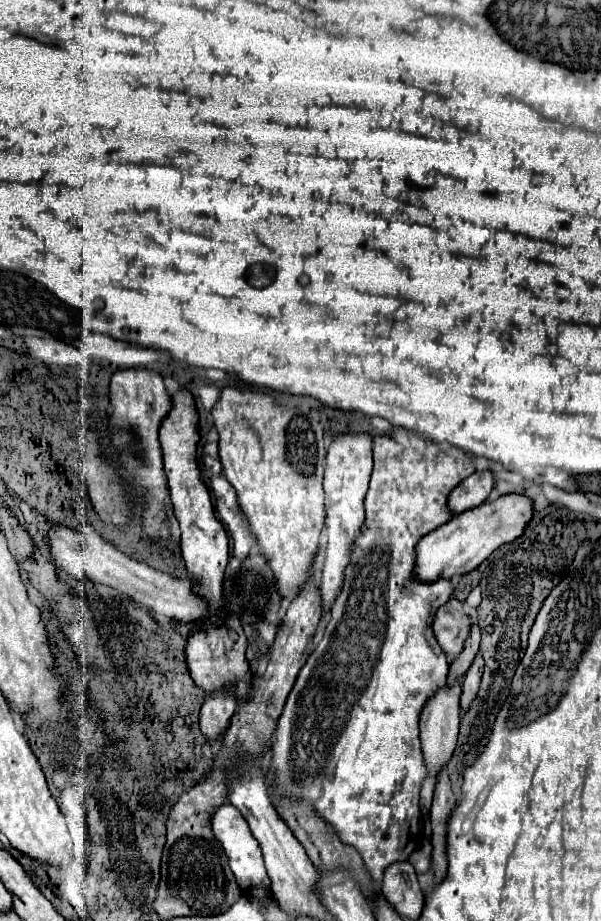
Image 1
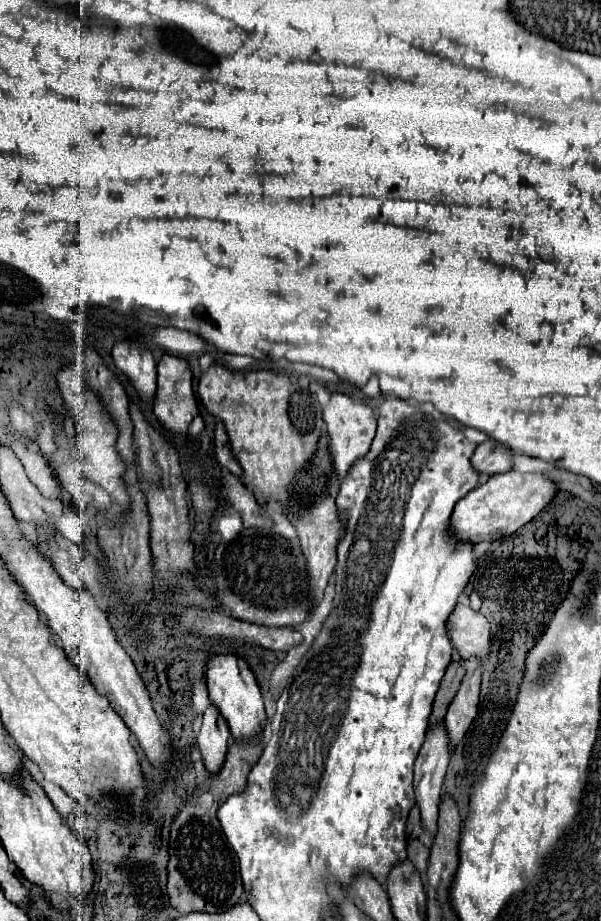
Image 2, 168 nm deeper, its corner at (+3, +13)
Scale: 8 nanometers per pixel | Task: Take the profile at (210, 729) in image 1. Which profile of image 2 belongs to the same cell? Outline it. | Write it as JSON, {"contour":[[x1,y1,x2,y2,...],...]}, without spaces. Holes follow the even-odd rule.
{"contour":[[210,704,204,712,202,730,196,738,196,746,200,748,200,754,208,772,216,774,218,768,222,766,228,750,228,740,230,740,230,730,224,716,218,712,214,704]]}

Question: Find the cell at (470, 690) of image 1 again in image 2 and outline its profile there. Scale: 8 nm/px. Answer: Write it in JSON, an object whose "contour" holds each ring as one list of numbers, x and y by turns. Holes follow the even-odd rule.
{"contour":[[476,670,470,678,462,680,454,700,448,706,448,714,444,720,450,734,450,746,456,746,470,728,478,710,478,694,480,694,480,672]]}

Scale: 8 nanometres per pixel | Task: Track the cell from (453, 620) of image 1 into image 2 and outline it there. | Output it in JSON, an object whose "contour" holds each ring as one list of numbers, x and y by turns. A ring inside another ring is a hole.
{"contour":[[456,604,452,616,446,622,446,630,452,646,460,652,462,660,472,656,486,658,490,652,490,624,470,606]]}

